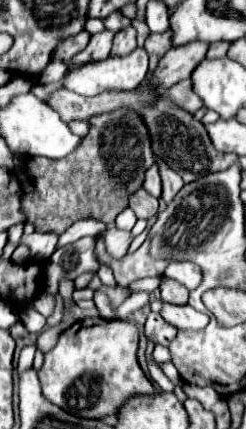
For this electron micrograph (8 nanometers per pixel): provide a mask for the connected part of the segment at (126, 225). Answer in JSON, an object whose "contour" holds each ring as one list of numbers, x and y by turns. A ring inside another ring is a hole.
{"contour":[[130,208,122,210,122,212,118,214,118,218,116,218,116,228,120,228,120,230,130,232,134,224,136,224,136,214,134,214]]}

